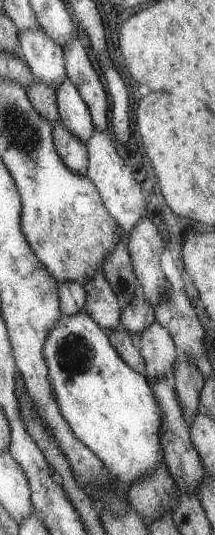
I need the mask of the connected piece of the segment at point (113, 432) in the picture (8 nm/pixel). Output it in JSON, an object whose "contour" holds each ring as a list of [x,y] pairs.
{"contour":[[[86,311],[62,316],[48,332],[43,352],[60,414],[74,436],[104,463],[123,489],[164,462],[160,444],[162,410],[149,380],[118,356],[107,332]]]}

